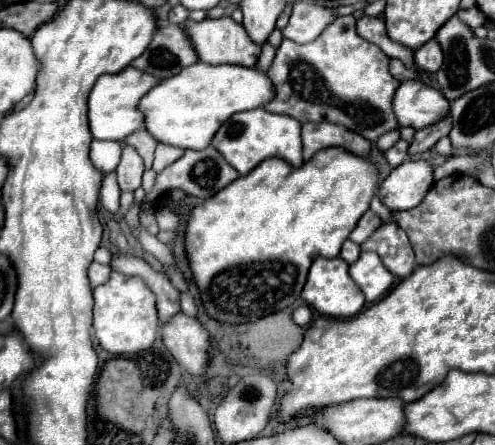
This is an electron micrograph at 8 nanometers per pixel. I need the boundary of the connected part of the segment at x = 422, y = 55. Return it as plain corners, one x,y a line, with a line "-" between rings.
436,39
428,41
428,45
422,45
420,49
414,51
414,61
416,65
426,71
426,73
436,73
442,65
442,49

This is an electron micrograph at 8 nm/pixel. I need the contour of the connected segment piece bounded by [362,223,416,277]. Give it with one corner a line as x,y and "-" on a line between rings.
384,223
364,245
362,251
374,251
396,277
408,277
416,267
412,245
396,223

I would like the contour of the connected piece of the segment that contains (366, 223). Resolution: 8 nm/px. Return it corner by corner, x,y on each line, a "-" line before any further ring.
366,211
366,213
362,215
362,219
358,221
356,229
350,233
350,239
352,239
354,243
362,245
380,225
382,225
382,219
380,219
374,211

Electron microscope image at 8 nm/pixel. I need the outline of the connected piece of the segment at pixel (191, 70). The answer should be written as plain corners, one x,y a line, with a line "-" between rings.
194,63
180,73
160,81
138,103
144,115
144,129
156,141
180,149
204,149
210,145
216,129
236,111
250,111
272,99
272,83
256,69
242,65
206,65

